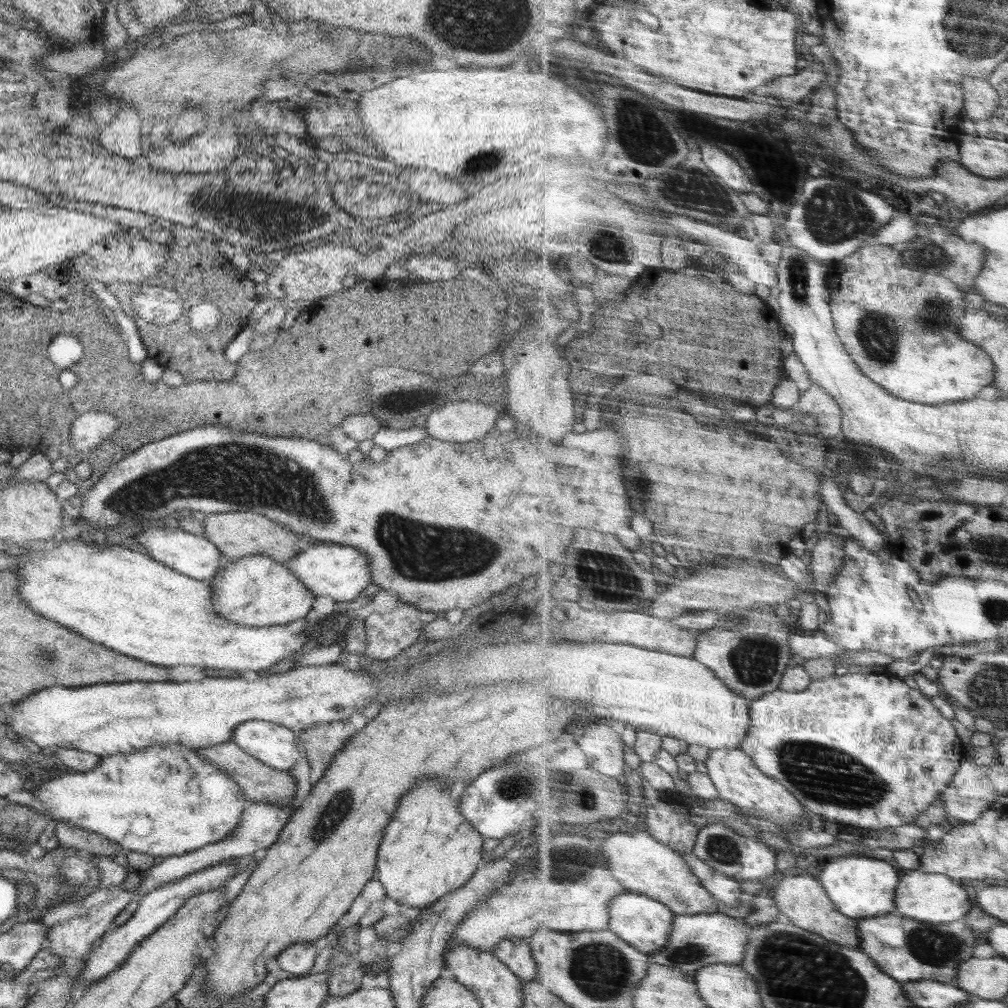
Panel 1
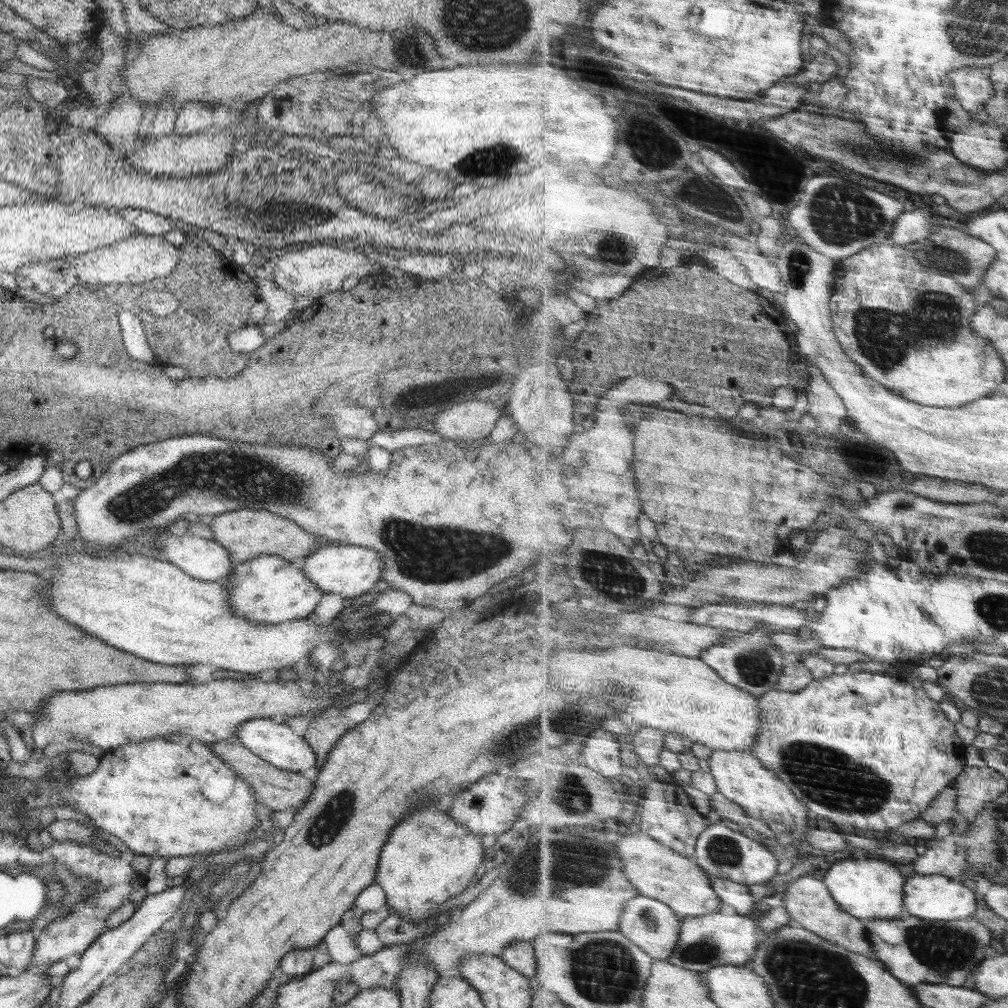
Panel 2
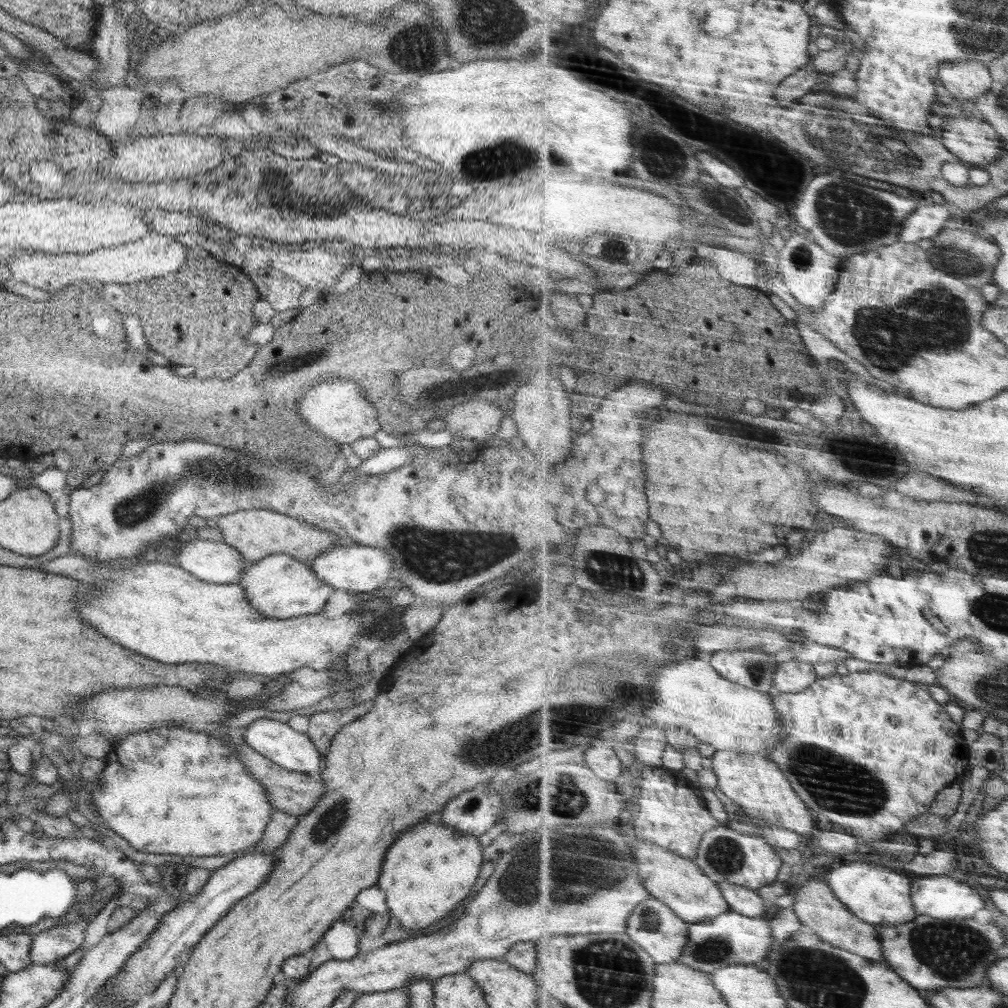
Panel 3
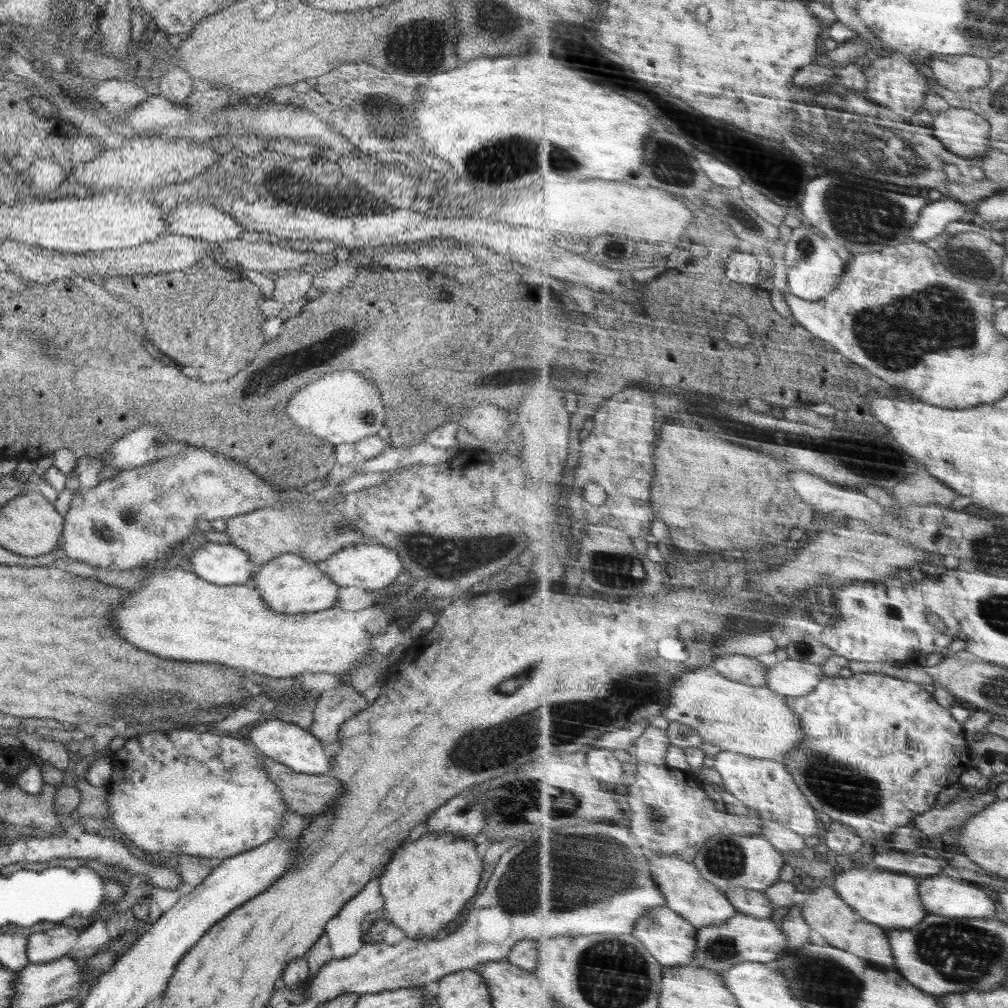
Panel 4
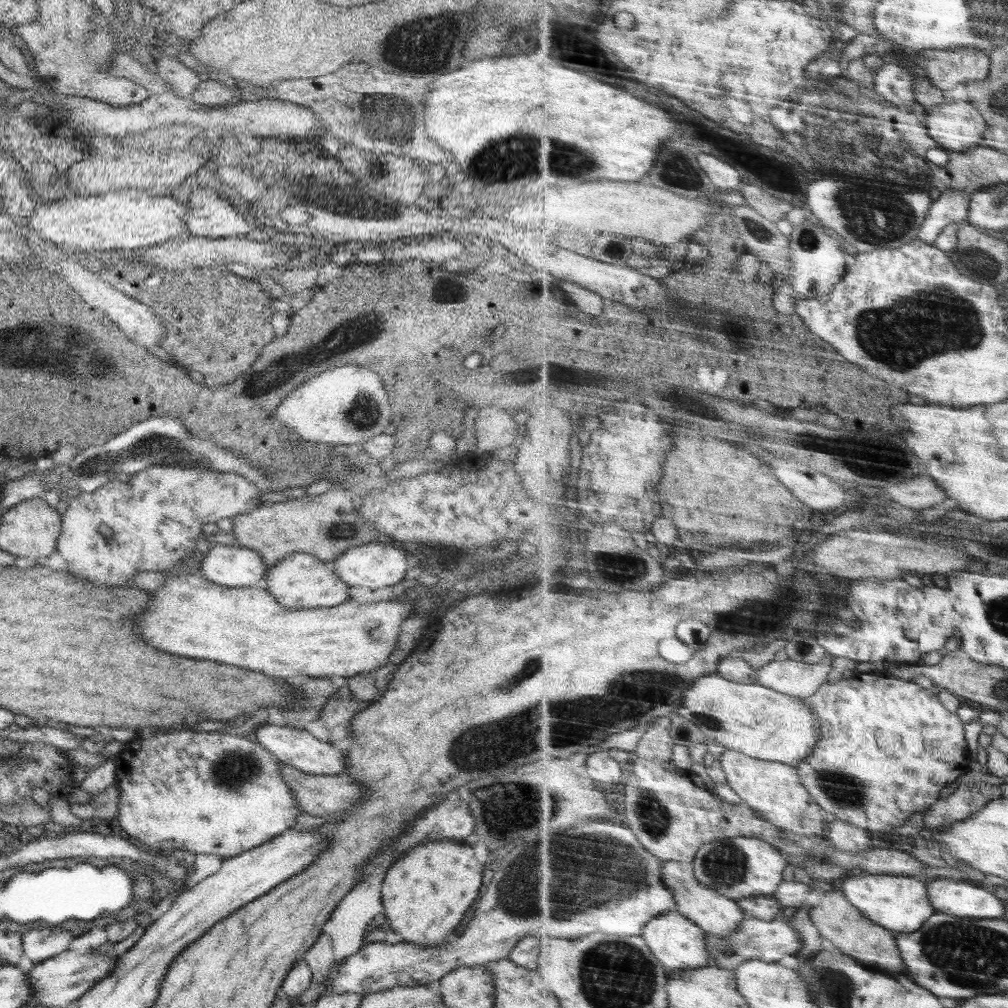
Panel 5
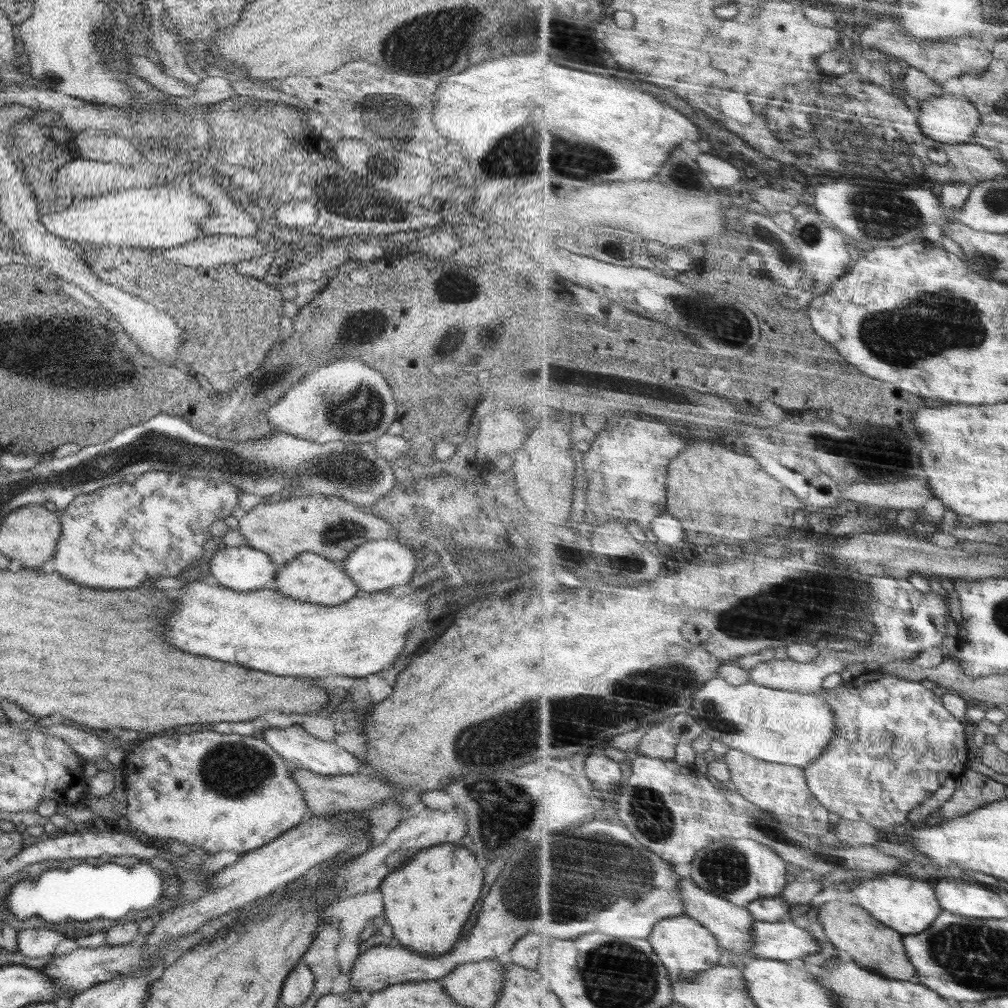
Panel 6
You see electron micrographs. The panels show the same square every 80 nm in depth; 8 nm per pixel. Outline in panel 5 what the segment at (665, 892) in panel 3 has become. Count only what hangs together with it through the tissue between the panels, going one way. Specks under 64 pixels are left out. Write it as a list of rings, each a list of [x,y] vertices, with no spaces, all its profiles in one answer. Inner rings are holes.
[[[664,860],[665,880],[669,882],[670,890],[673,890],[677,897],[677,911],[684,916],[690,917],[690,920],[701,925],[710,933],[716,933],[729,937],[733,935],[745,922],[749,914],[738,904],[737,900],[708,888],[702,884],[702,881],[696,876],[692,865],[685,864],[682,861]]]

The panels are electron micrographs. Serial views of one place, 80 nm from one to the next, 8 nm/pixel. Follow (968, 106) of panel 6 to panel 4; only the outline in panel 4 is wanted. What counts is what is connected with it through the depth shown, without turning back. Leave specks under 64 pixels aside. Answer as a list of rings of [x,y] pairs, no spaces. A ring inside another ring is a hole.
[[[968,106],[966,108],[952,108],[950,111],[944,111],[937,115],[932,131],[948,149],[966,158],[981,158],[992,150],[990,148],[990,134],[993,132],[993,125]]]

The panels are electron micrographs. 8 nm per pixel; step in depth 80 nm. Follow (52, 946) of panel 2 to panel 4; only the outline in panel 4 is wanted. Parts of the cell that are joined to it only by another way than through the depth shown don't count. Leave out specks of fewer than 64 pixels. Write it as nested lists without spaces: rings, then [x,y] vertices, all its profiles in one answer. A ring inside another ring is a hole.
[[[56,926],[48,932],[34,932],[28,936],[27,959],[34,963],[48,963],[58,960],[74,948],[78,940],[78,932],[66,926]]]

